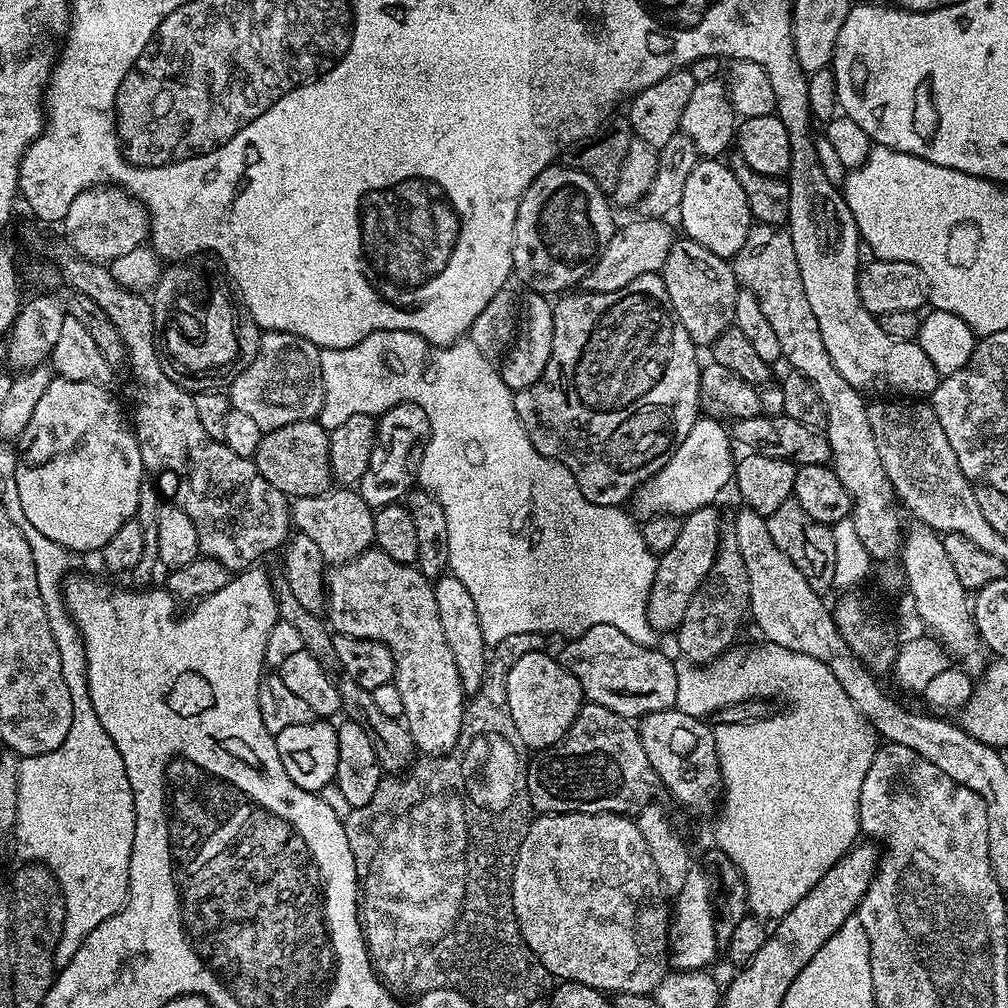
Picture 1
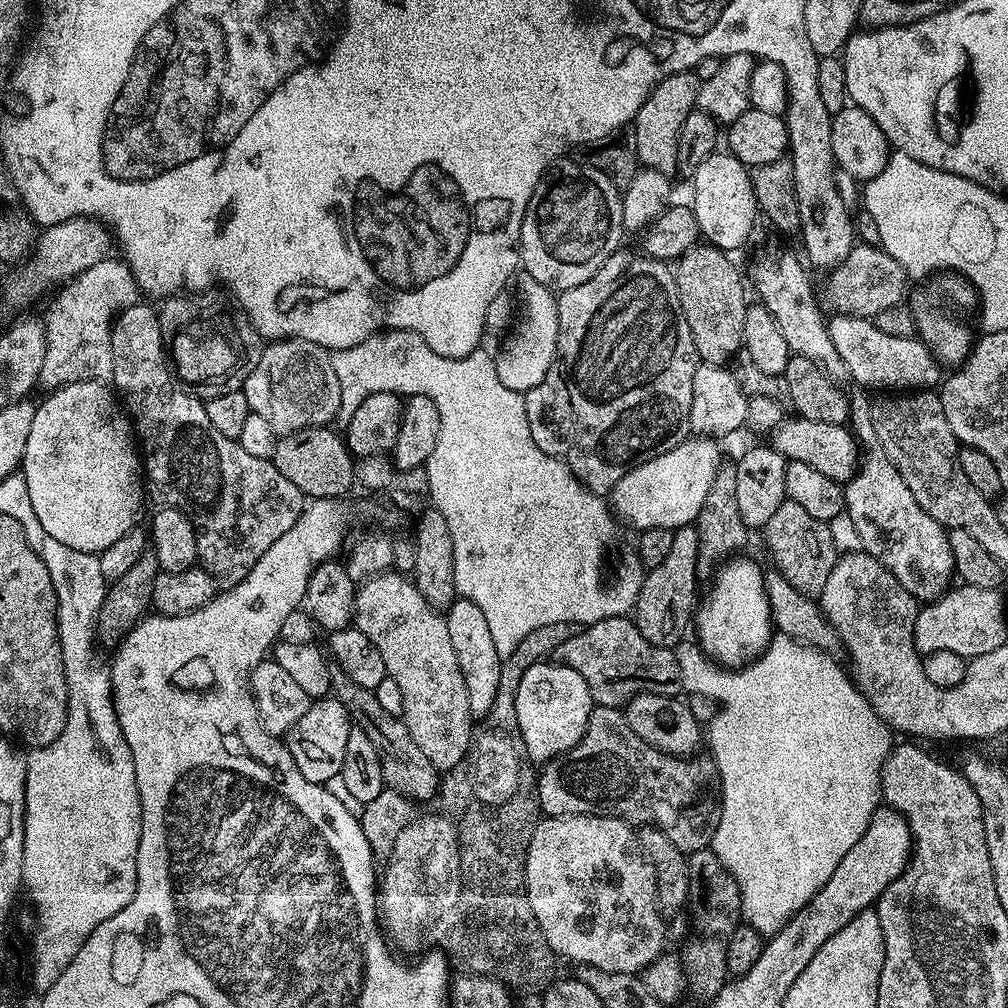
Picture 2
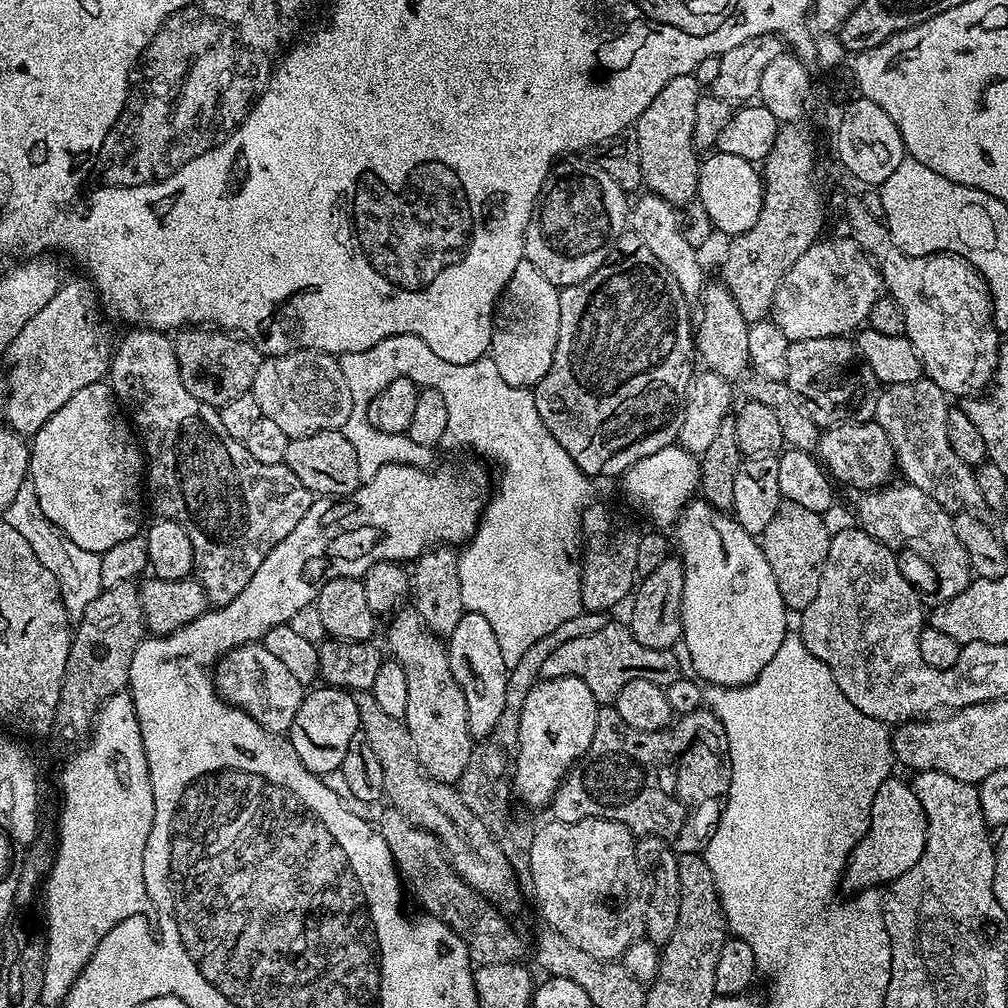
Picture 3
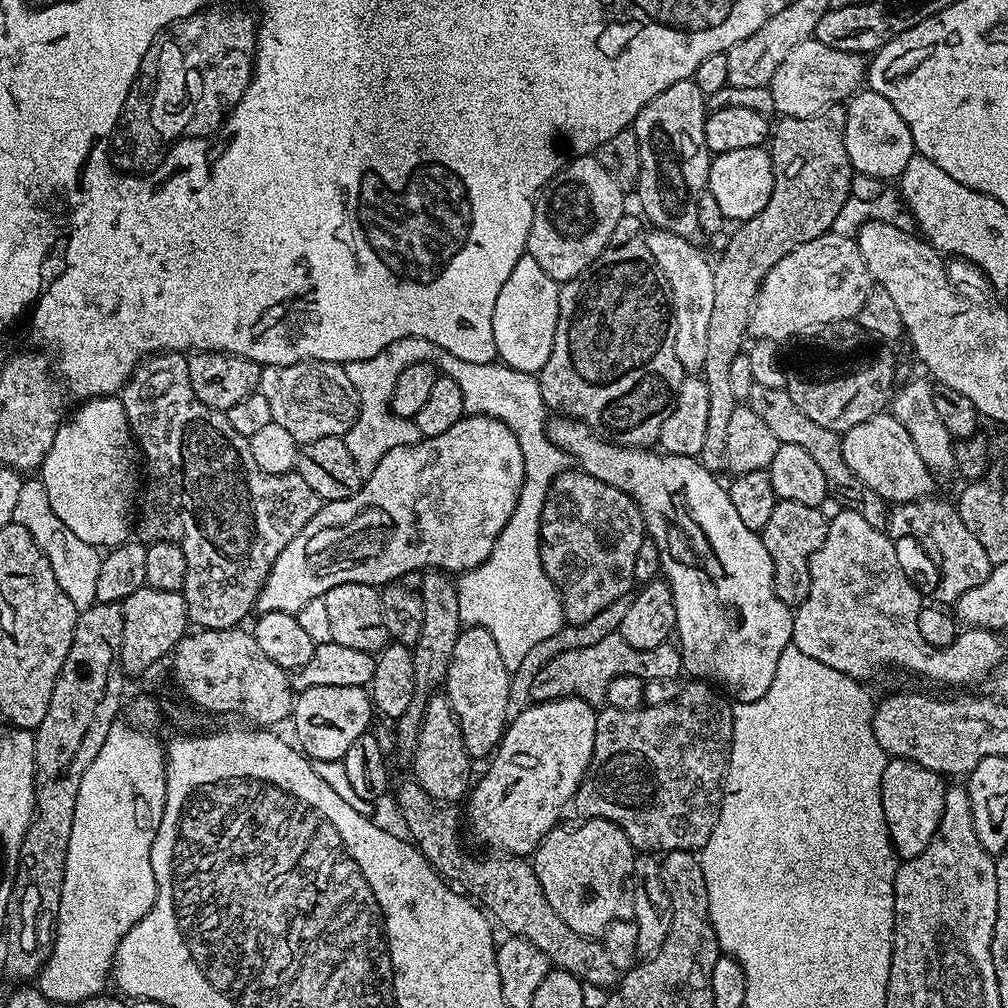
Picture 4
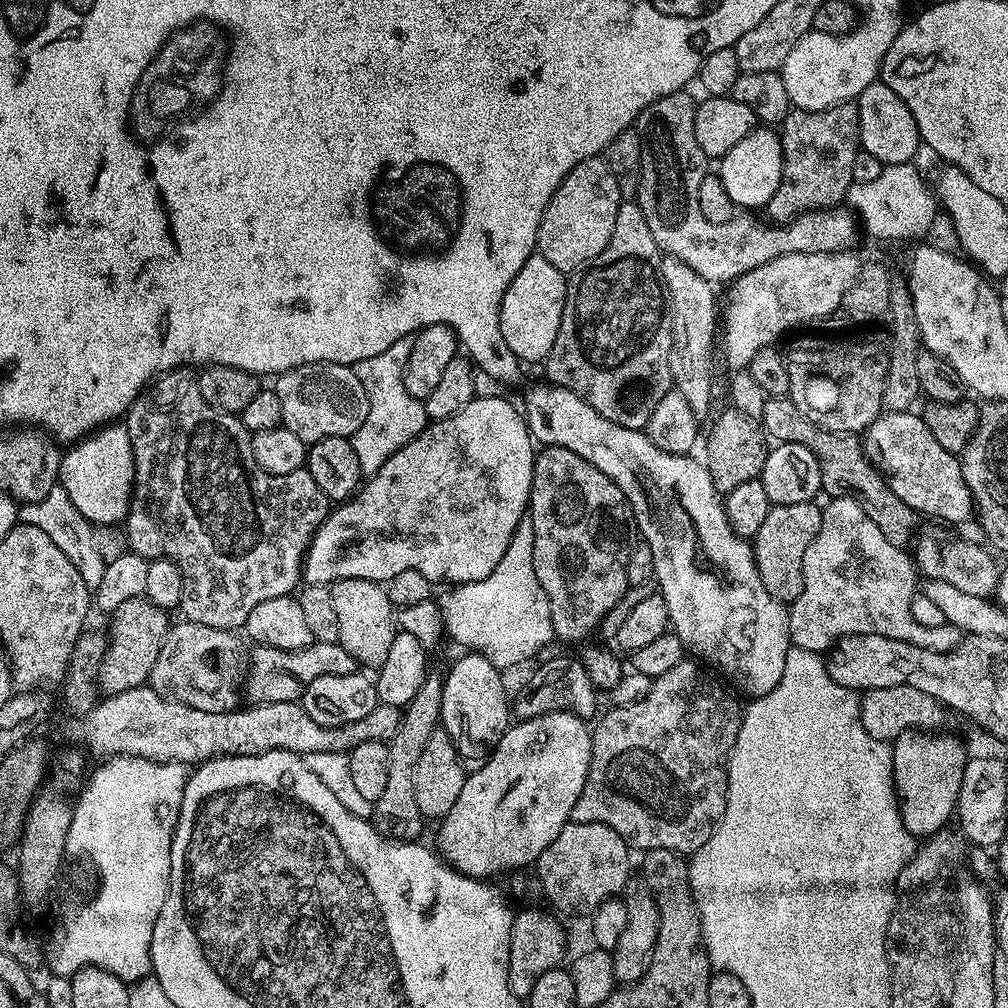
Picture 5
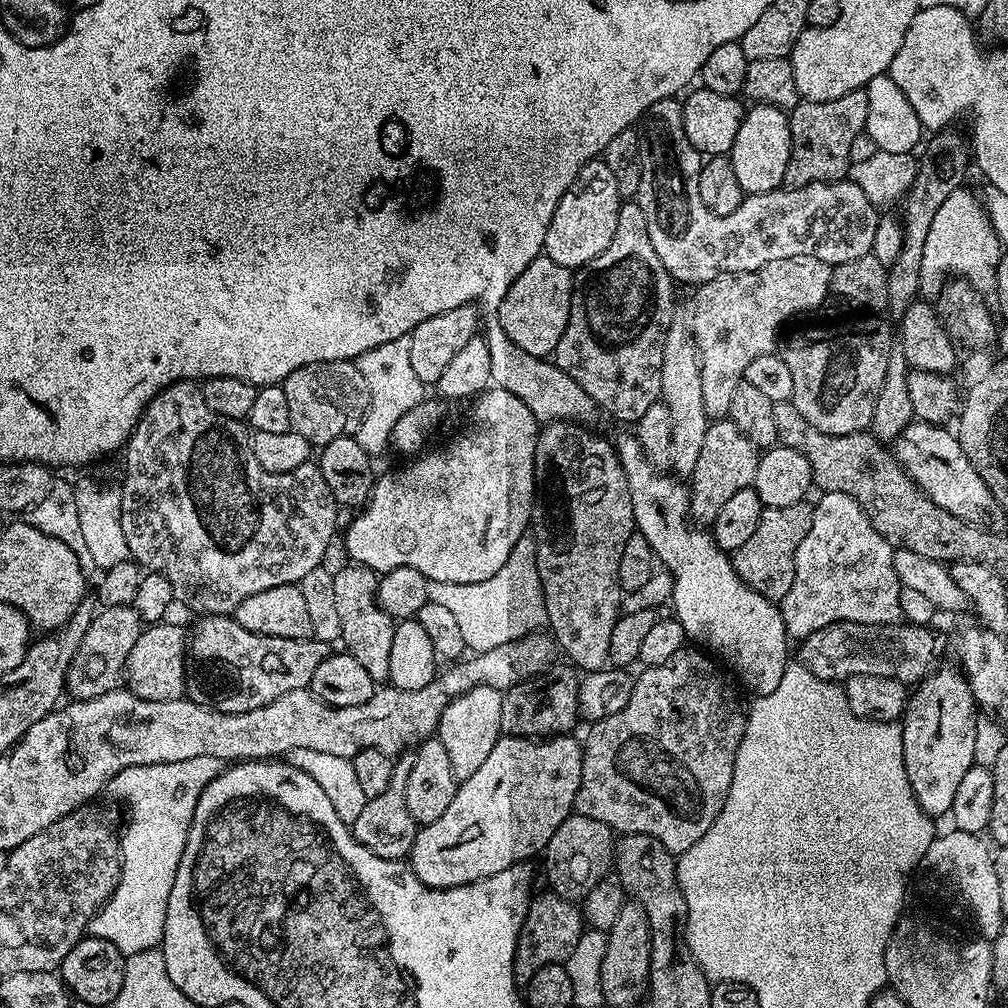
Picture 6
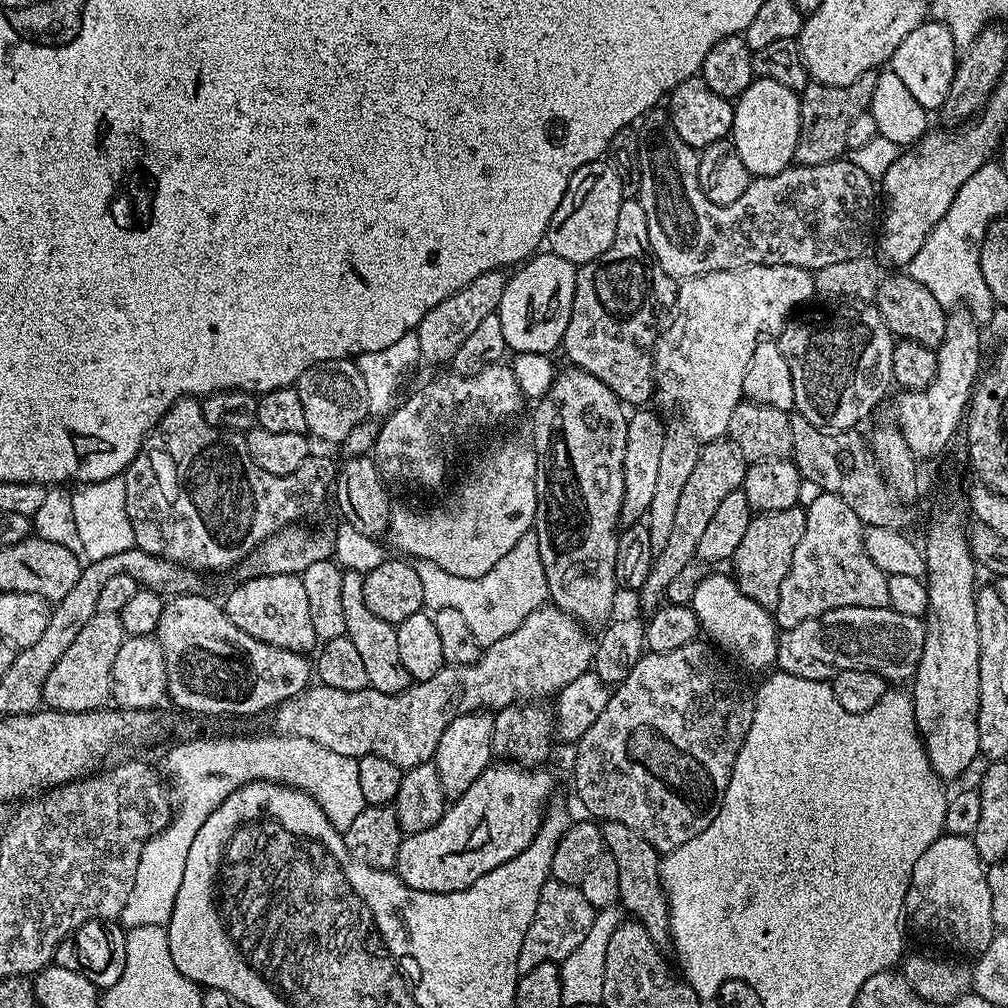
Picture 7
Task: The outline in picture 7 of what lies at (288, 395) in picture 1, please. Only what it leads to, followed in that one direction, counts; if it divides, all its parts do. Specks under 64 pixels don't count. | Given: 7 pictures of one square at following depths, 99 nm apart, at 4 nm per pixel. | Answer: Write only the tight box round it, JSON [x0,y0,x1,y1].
[295,359,369,445]

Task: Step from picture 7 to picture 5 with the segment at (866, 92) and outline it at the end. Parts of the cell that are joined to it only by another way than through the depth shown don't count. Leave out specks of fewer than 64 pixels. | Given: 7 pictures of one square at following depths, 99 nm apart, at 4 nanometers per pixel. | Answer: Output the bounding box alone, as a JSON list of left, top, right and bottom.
[766,102,860,225]

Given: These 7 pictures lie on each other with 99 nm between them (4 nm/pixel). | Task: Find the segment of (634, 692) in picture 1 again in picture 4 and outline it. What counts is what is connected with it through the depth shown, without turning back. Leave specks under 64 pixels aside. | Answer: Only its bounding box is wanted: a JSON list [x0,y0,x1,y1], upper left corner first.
[530,634,682,709]

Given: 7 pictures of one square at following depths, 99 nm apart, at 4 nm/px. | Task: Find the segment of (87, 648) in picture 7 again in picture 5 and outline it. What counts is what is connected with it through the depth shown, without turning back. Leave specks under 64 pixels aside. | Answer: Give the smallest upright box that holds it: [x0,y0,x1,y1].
[96,598,170,694]

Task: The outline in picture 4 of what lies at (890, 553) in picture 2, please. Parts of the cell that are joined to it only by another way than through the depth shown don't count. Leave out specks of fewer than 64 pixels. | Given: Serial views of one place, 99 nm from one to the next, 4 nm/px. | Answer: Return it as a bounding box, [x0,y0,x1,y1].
[886,498,994,602]

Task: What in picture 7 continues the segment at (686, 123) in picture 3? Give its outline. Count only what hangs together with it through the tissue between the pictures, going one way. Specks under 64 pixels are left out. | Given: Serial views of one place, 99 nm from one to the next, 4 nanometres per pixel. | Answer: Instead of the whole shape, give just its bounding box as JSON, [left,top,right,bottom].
[638,111,878,278]

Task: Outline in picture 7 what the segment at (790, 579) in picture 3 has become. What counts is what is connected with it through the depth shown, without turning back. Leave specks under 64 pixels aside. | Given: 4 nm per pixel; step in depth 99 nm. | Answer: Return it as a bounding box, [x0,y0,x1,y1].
[730,506,806,610]

